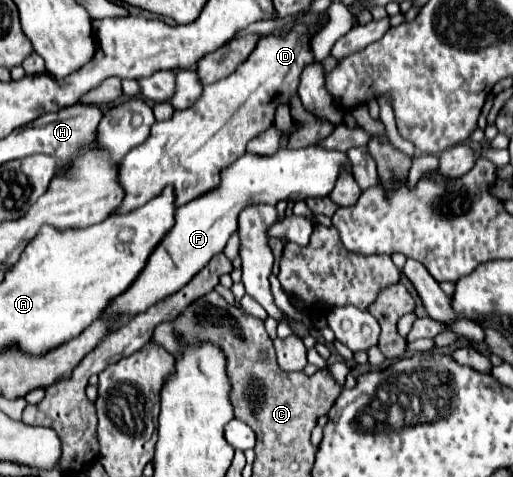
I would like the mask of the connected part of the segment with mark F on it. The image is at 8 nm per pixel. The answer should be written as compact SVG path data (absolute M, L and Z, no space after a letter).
M308 146L298 150L280 148L272 156L244 154L230 166L222 168L220 184L216 188L204 192L202 196L194 198L194 202L188 202L186 206L180 206L176 210L176 222L170 234L166 234L158 248L154 248L146 262L146 268L142 270L142 274L138 274L138 280L132 282L130 290L114 298L114 302L110 302L100 314L100 320L106 320L114 328L118 328L122 322L148 310L148 306L154 306L154 302L160 302L162 298L178 292L180 286L184 286L198 270L202 270L202 266L206 266L206 262L214 254L224 250L228 238L238 228L238 214L244 208L252 204L274 206L280 200L298 202L308 196L328 196L338 178L340 164L348 166L348 158L344 152Z

